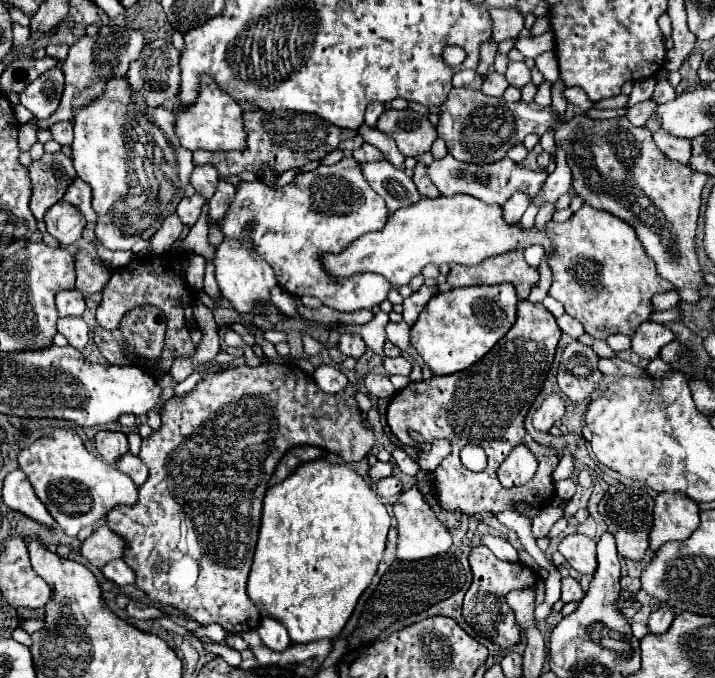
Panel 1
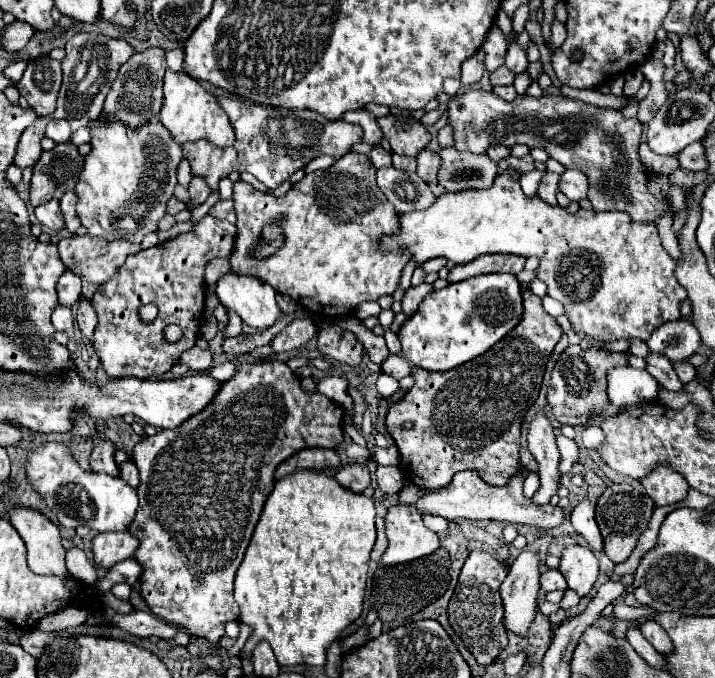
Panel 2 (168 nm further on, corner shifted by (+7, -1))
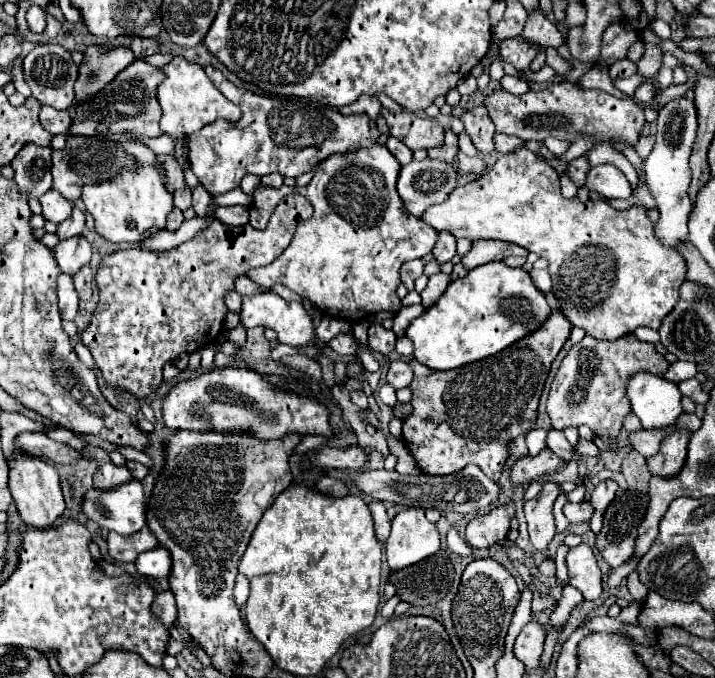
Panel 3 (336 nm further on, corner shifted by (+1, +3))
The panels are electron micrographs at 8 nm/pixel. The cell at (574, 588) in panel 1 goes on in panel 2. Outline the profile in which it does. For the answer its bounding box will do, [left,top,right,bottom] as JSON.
[541,570,567,592]

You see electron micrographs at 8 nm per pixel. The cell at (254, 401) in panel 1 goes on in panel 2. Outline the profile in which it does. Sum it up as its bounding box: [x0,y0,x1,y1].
[129,360,345,644]

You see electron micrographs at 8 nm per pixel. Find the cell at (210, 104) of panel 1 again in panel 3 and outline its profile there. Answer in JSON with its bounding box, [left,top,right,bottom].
[157,56,241,138]

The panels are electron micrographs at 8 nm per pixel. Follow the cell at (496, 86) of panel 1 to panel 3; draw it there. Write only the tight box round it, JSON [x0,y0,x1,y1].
[499,36,539,70]

